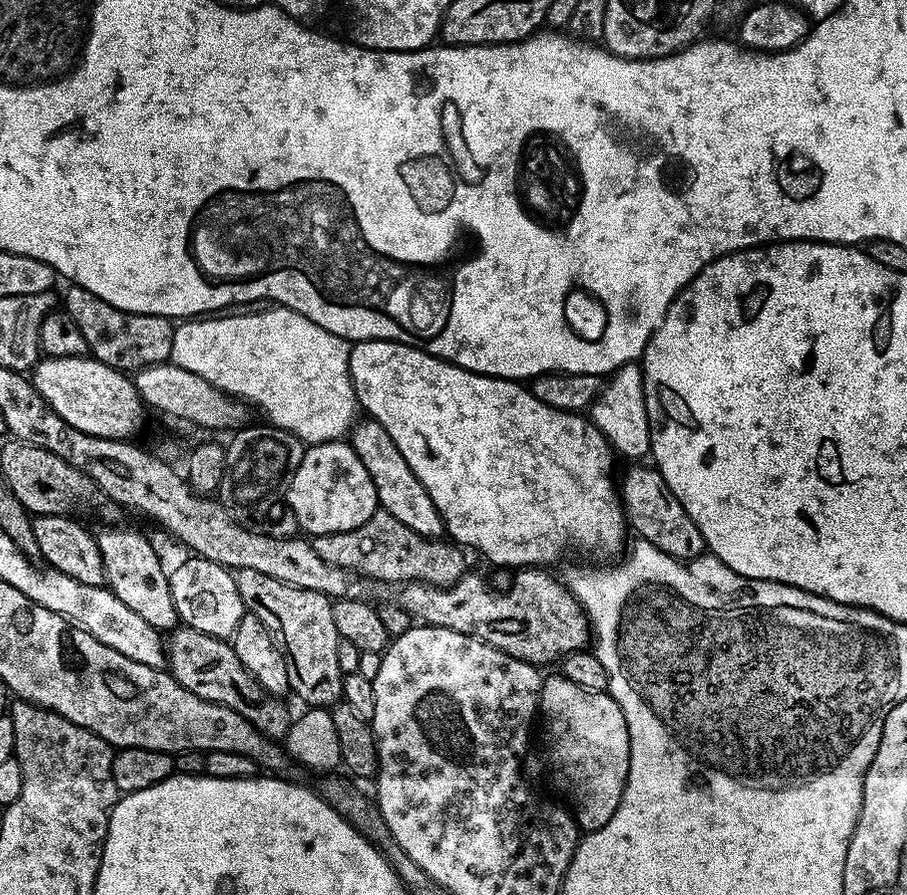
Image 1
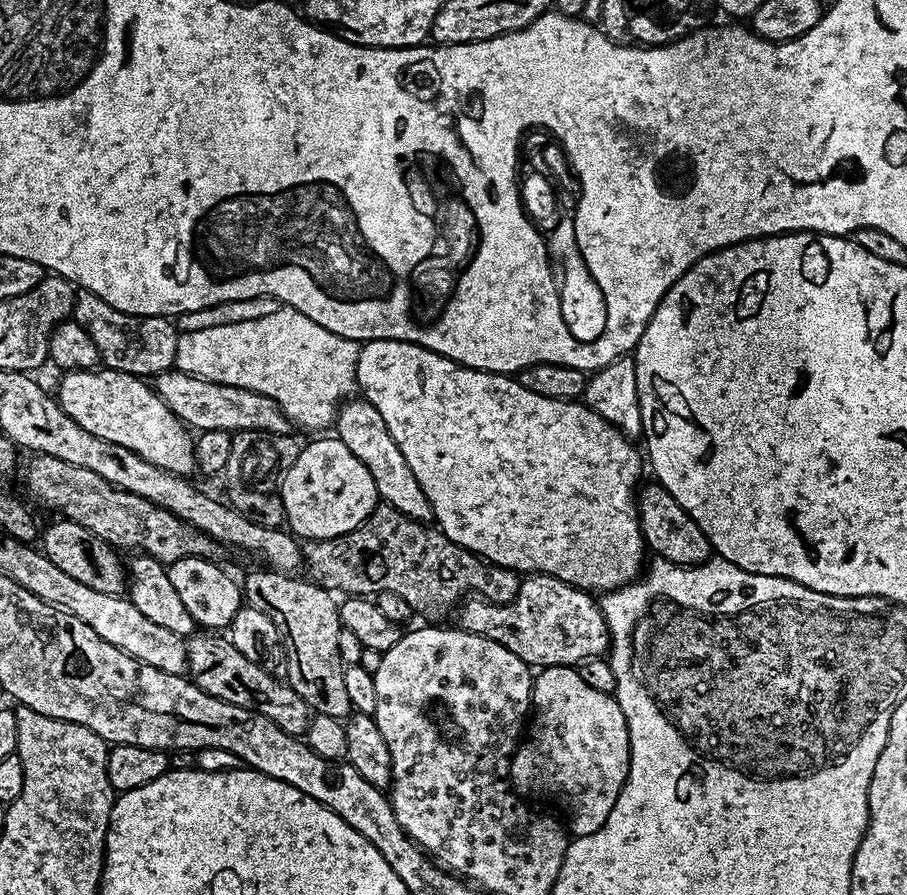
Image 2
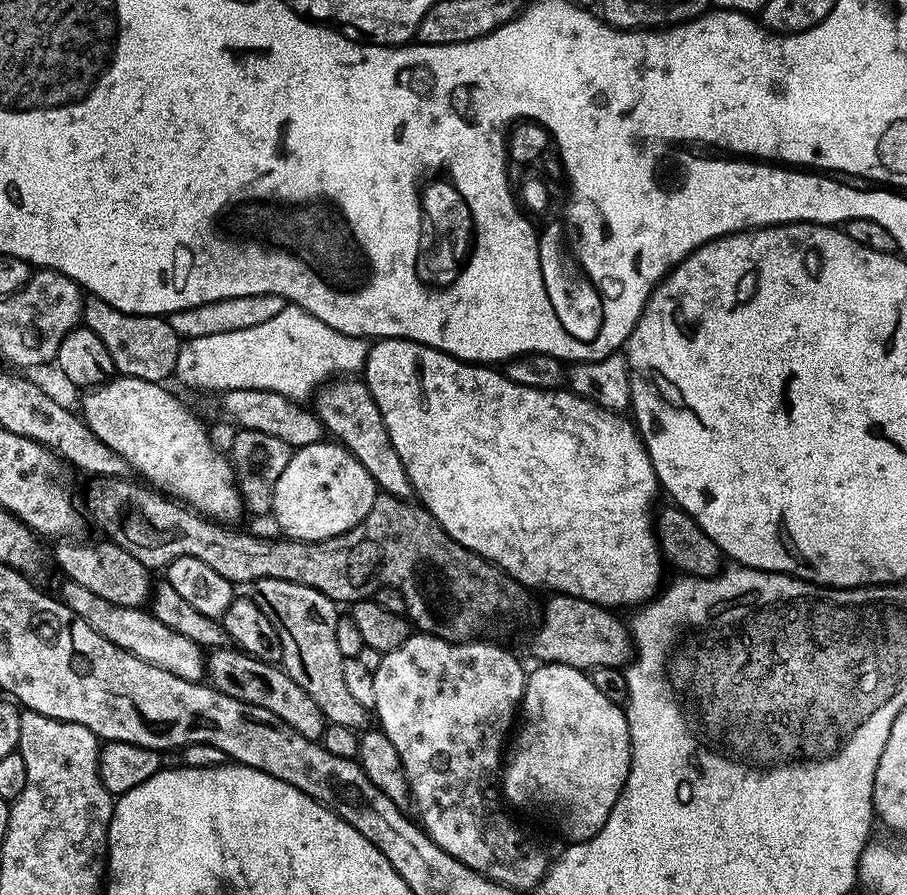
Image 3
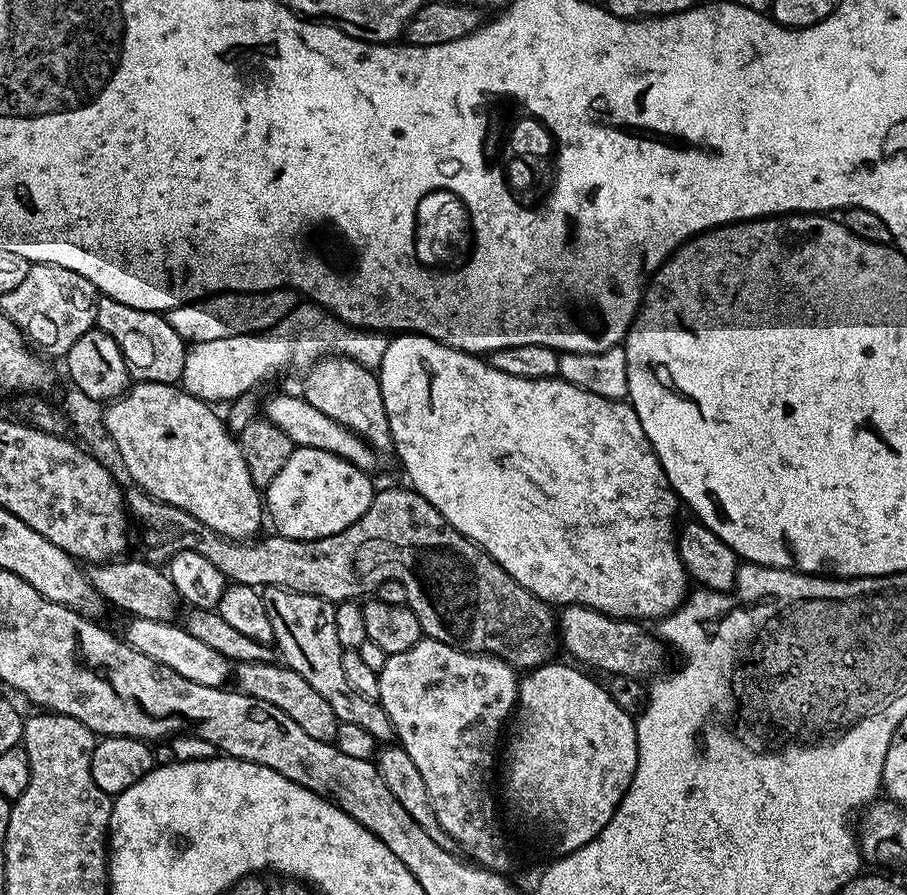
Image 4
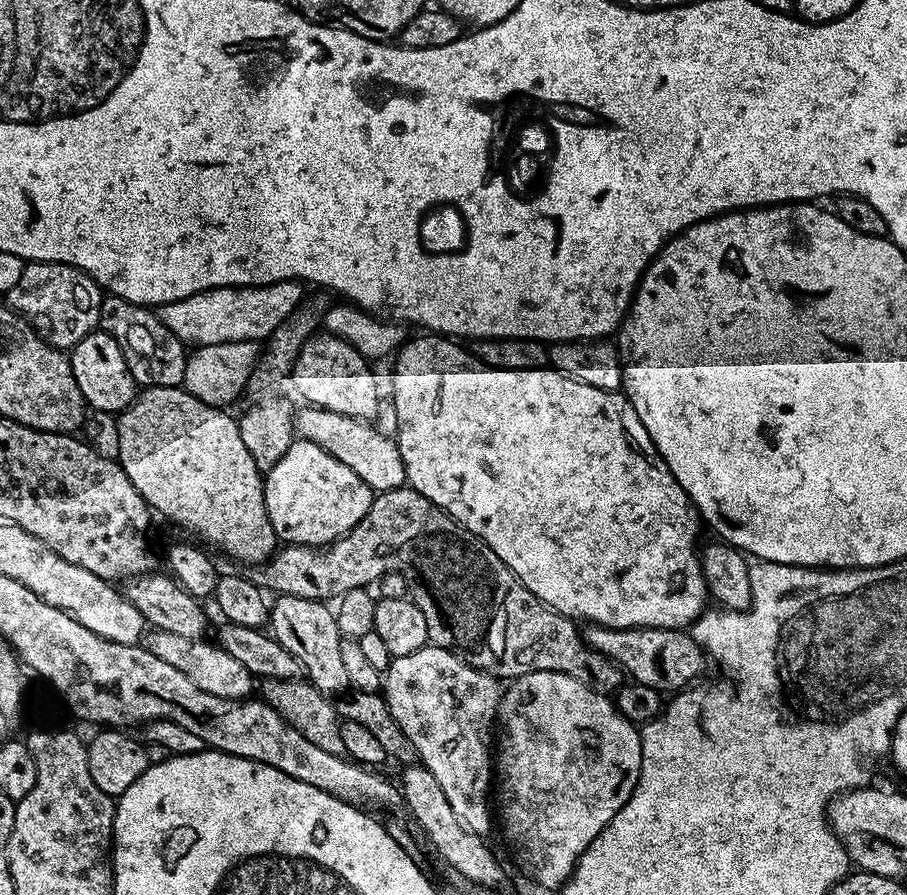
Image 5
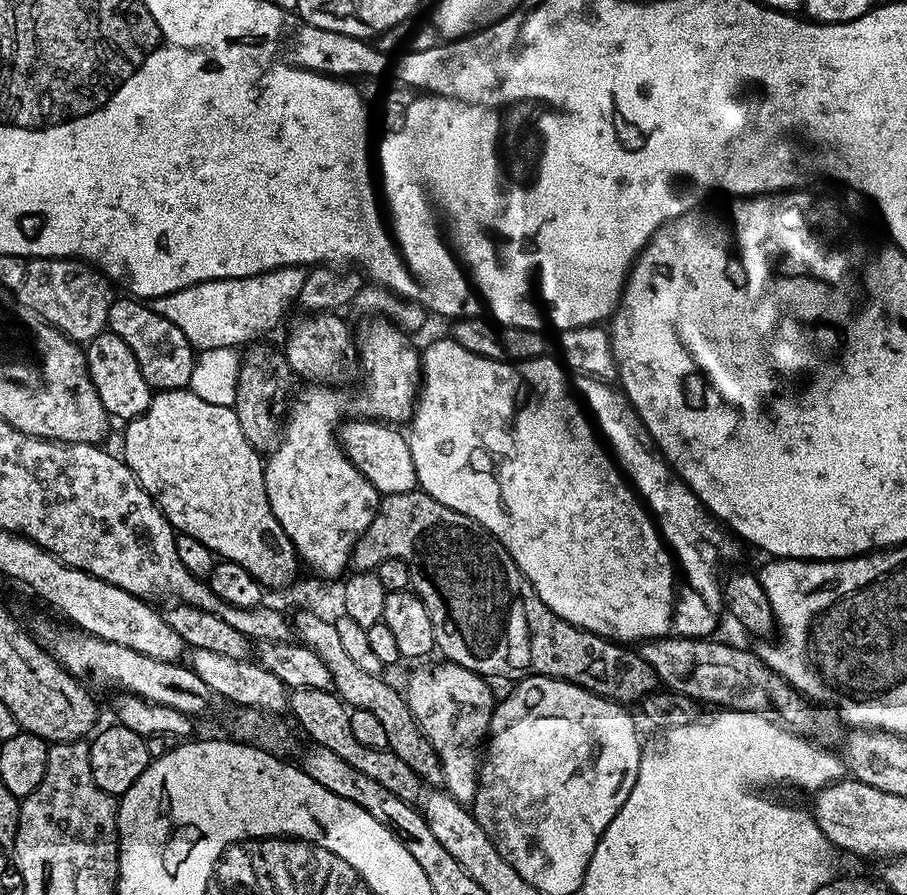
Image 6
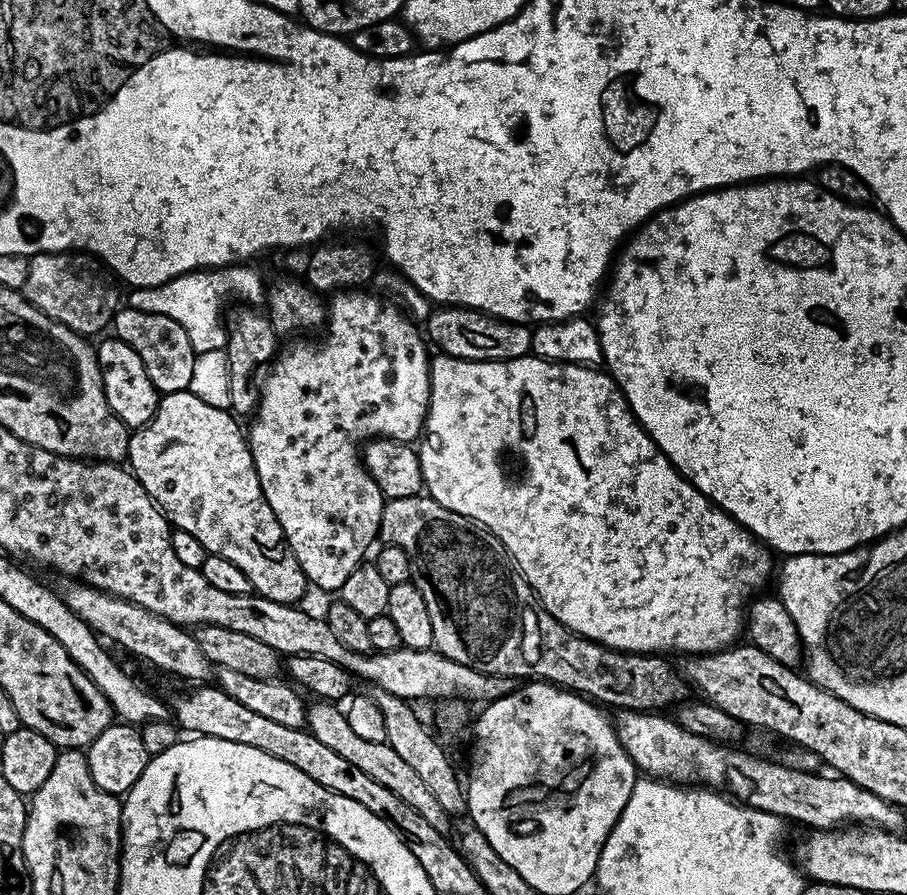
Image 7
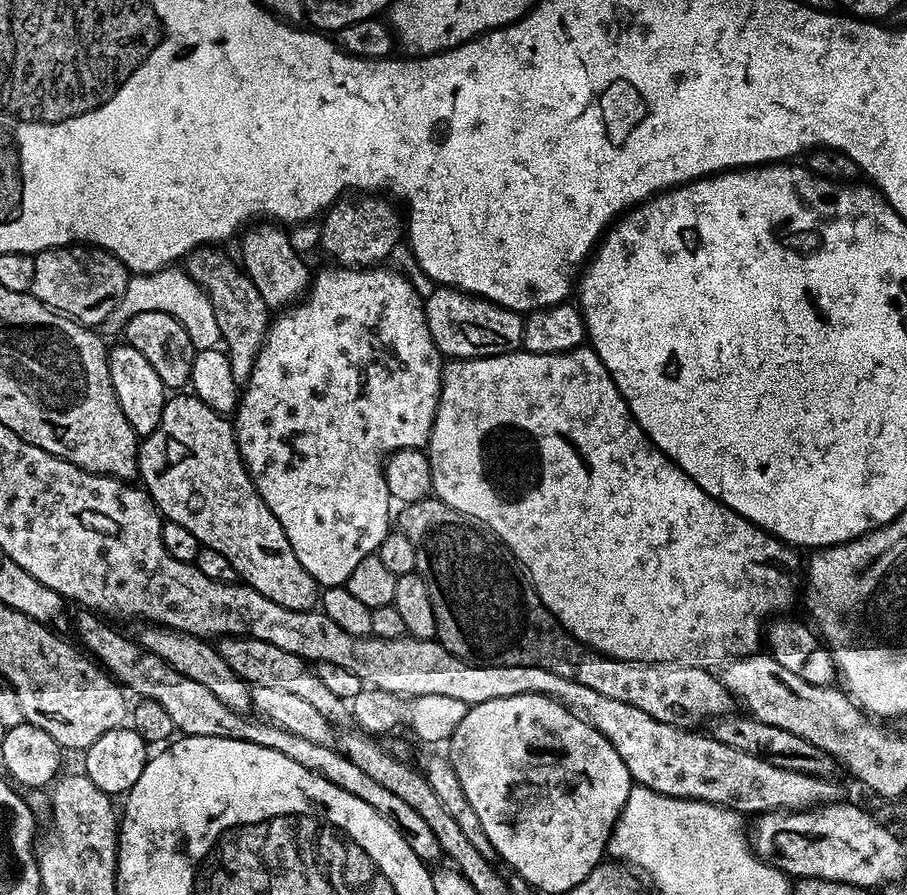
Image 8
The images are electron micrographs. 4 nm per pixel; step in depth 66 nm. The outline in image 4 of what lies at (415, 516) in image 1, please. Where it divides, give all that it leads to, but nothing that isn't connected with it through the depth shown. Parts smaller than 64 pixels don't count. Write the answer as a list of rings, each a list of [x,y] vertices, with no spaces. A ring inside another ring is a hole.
[[[331,355],[316,361],[303,376],[302,395],[306,402],[310,402],[310,406],[322,410],[322,414],[334,418],[334,422],[358,434],[378,454],[393,451],[390,422],[386,418],[382,402],[380,381],[373,369],[364,368],[357,360],[351,360],[348,356]]]

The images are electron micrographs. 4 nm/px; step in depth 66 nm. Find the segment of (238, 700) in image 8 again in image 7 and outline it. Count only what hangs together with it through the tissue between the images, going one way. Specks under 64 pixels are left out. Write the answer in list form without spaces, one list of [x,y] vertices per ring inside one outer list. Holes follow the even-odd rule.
[[[79,582],[65,583],[62,595],[66,606],[82,618],[92,627],[92,631],[105,641],[117,644],[125,648],[132,656],[169,672],[172,676],[181,676],[184,680],[196,680],[192,682],[204,682],[213,675],[213,665],[208,663],[206,654],[202,654],[195,635],[187,627],[170,622],[134,602],[126,602],[117,596],[111,596],[109,592],[100,592],[89,584]]]

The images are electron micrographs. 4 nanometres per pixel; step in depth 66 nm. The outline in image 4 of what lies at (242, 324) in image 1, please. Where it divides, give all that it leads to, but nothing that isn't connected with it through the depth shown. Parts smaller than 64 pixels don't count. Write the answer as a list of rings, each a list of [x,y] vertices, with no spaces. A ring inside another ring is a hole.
[[[304,302],[295,307],[289,313],[282,326],[275,329],[274,335],[280,340],[262,340],[259,335],[246,335],[231,337],[230,339],[219,338],[214,341],[196,342],[188,348],[186,354],[186,366],[182,370],[182,387],[191,396],[200,400],[217,402],[216,400],[236,400],[243,392],[251,390],[255,384],[284,372],[287,368],[300,368],[307,370],[318,360],[326,356],[348,356],[351,360],[357,360],[364,368],[375,369],[380,363],[382,354],[386,354],[386,346],[389,337],[385,333],[375,330],[354,328],[351,324],[341,324],[336,317],[326,314],[324,309],[311,303]]]

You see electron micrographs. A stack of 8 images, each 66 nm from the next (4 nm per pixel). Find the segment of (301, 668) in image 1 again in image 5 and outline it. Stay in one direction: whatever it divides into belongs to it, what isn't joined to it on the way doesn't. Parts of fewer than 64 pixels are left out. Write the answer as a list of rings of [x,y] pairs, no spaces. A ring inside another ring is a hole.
[[[277,595],[270,604],[270,632],[286,650],[290,650],[298,658],[307,677],[316,689],[329,698],[335,698],[336,711],[345,721],[354,720],[372,729],[373,734],[382,744],[382,748],[393,760],[412,762],[417,759],[415,749],[412,748],[408,736],[400,728],[398,722],[388,708],[388,701],[383,695],[374,692],[351,690],[350,681],[346,672],[346,665],[342,662],[342,646],[340,627],[336,621],[335,611],[325,601],[311,600],[310,598],[294,598],[293,596]]]

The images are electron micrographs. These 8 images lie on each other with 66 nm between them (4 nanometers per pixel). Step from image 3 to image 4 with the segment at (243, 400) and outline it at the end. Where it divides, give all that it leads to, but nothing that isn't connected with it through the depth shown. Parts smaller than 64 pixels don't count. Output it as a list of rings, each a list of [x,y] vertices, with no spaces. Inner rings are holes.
[[[303,395],[272,396],[264,404],[263,415],[274,426],[278,426],[278,430],[282,430],[282,434],[286,434],[286,438],[290,438],[293,446],[326,450],[331,456],[337,456],[358,466],[363,472],[375,473],[378,453],[358,434],[354,434],[346,426],[334,422],[334,418],[322,414],[322,410],[310,406],[310,402],[306,402]]]

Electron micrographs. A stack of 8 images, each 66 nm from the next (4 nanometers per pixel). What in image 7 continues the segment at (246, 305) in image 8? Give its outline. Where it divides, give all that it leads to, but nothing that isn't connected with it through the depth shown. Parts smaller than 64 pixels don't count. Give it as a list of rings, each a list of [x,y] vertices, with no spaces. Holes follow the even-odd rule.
[[[229,307],[226,312],[228,369],[230,370],[231,411],[237,417],[248,418],[255,413],[260,404],[262,377],[266,369],[278,355],[278,334],[272,321],[259,307]]]

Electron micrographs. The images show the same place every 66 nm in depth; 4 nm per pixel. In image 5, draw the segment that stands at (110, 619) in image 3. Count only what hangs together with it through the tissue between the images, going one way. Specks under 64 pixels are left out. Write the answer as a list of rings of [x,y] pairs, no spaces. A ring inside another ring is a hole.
[[[152,630],[147,633],[146,647],[153,652],[162,662],[170,662],[174,670],[182,670],[198,690],[206,690],[206,694],[214,694],[218,698],[227,700],[247,700],[253,695],[252,687],[257,687],[257,677],[252,672],[242,666],[242,662],[237,662],[231,654],[226,654],[219,643],[211,639],[195,640],[194,638],[178,638],[178,634],[166,634],[159,630]]]

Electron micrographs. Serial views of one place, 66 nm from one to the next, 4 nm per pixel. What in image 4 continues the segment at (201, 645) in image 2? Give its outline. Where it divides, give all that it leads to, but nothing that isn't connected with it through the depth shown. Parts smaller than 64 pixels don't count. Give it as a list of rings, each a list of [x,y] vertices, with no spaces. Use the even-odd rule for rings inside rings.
[[[280,662],[236,664],[234,684],[239,691],[246,695],[262,698],[262,702],[270,702],[270,706],[278,706],[278,710],[290,714],[290,718],[294,718],[294,722],[298,722],[298,726],[302,726],[302,730],[306,730],[306,734],[310,734],[310,738],[335,741],[338,721],[334,710],[330,710],[326,698],[322,698],[322,694],[318,694],[318,690],[314,690],[314,686],[310,686],[310,682],[306,682],[302,678],[302,674],[298,674],[294,669]]]

